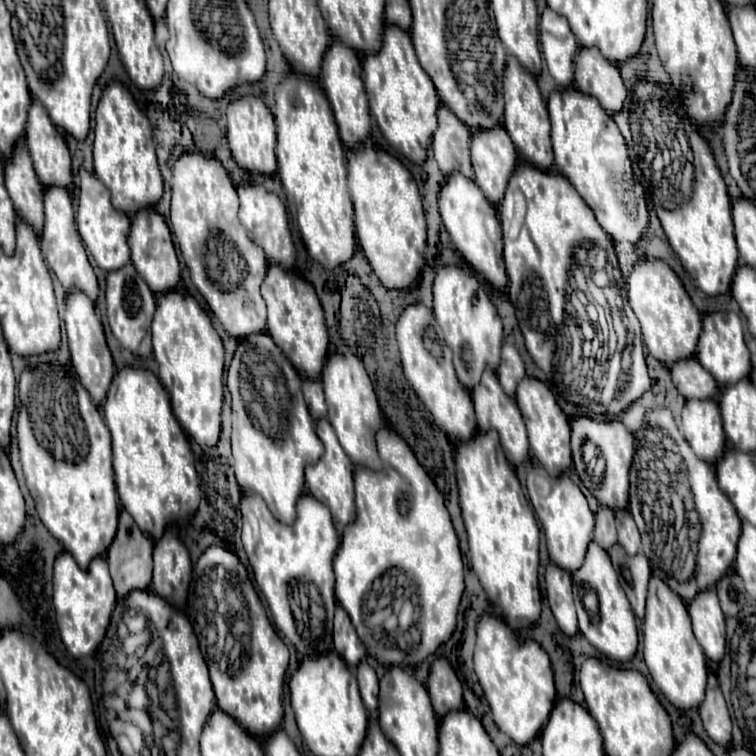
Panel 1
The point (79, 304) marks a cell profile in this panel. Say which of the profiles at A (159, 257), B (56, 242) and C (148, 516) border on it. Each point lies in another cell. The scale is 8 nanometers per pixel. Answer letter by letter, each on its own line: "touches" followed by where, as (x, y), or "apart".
A: apart
B: touches (82, 291)
C: touches (107, 388)

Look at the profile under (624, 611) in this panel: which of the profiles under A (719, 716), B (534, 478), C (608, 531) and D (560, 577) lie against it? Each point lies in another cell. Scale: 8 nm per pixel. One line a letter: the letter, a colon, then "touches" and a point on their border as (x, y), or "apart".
A: apart
B: touches (584, 557)
C: touches (600, 546)
D: touches (574, 603)

